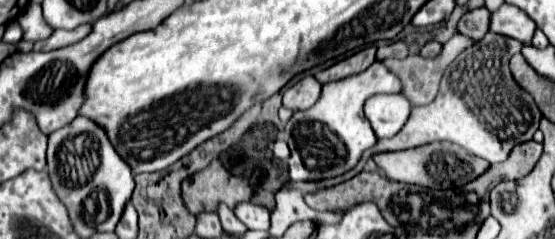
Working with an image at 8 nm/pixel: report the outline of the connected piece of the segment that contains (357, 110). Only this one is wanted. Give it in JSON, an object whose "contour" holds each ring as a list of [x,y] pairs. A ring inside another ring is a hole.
{"contour":[[[374,62],[364,74],[356,78],[344,78],[340,82],[328,82],[322,86],[322,98],[312,106],[312,110],[296,112],[286,128],[284,138],[290,146],[290,180],[292,182],[318,182],[326,178],[342,176],[344,172],[352,170],[358,160],[362,158],[364,150],[376,146],[378,138],[364,116],[364,102],[374,94],[400,94],[402,86],[398,76],[388,70],[382,62]]]}

